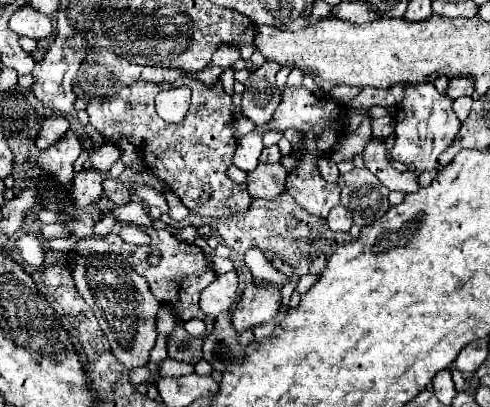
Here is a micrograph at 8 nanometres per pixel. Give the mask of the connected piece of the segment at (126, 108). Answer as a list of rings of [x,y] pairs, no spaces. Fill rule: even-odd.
[[[184,78],[184,84],[192,90],[192,104],[180,124],[168,124],[156,114],[154,96],[162,90],[162,86],[152,82],[136,82],[114,96],[90,98],[86,108],[90,124],[106,138],[124,134],[130,144],[138,146],[146,168],[166,182],[188,210],[194,210],[208,220],[244,212],[250,206],[250,194],[244,184],[236,184],[226,176],[236,150],[230,110],[232,98],[224,92],[220,80],[216,80],[212,88],[192,78]],[[204,186],[210,186],[212,194],[204,194]]]

